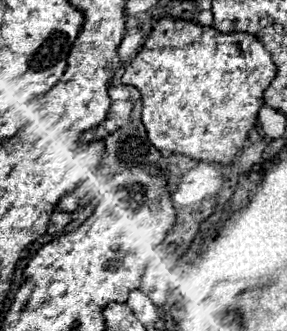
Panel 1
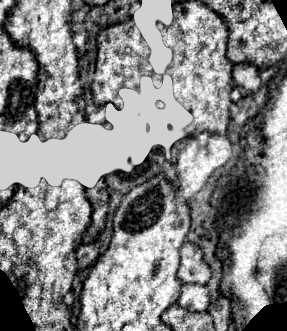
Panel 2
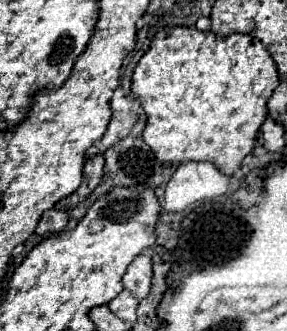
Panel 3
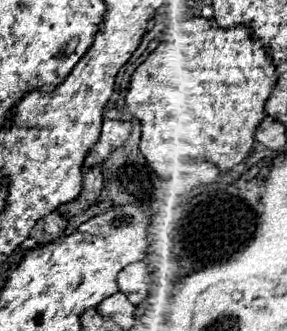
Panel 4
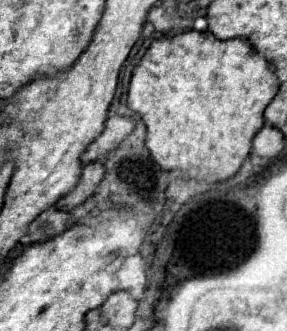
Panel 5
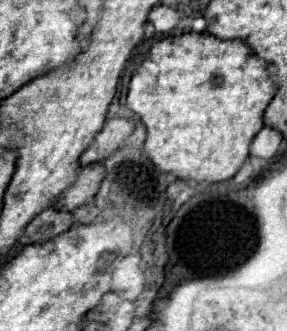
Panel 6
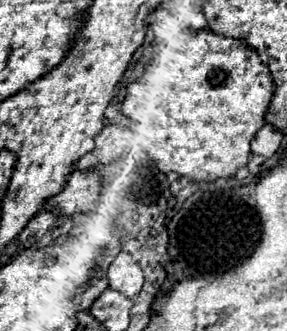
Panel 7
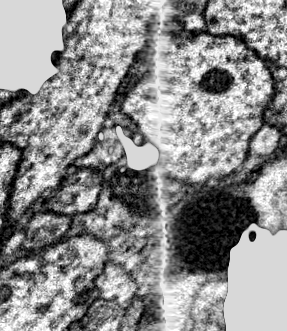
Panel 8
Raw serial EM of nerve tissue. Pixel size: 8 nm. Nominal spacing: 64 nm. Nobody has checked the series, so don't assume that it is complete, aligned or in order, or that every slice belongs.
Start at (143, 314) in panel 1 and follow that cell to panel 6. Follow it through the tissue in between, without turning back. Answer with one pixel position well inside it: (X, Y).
(116, 312)

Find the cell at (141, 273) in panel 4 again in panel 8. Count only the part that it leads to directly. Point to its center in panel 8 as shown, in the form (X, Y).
(115, 285)

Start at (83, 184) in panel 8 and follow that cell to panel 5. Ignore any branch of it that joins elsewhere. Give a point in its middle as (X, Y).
(92, 175)

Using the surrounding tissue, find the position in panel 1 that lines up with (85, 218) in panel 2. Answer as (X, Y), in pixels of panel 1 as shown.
(74, 186)

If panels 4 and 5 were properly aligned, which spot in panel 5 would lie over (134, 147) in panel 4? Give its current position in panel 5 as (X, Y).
(139, 139)

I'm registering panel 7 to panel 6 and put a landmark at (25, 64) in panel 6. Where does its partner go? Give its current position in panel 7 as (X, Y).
(23, 68)

